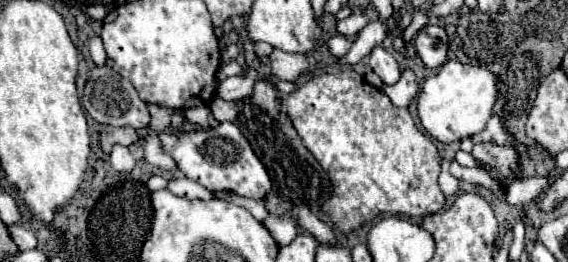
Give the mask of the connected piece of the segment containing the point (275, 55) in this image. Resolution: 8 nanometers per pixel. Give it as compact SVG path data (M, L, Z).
M281 50L271 52L271 68L273 74L281 80L293 82L307 70L307 56L305 54L287 54Z

